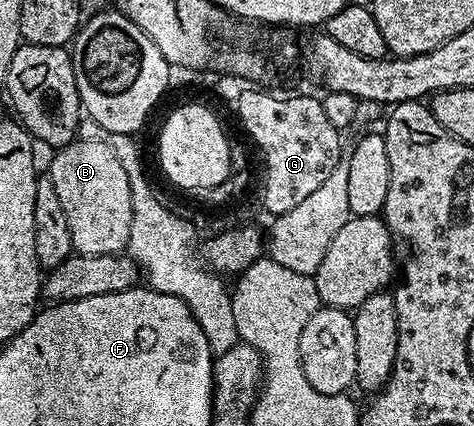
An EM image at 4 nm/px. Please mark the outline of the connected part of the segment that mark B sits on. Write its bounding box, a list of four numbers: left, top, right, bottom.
[50,137,132,255]

